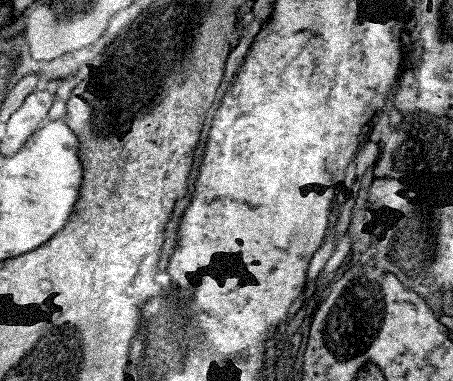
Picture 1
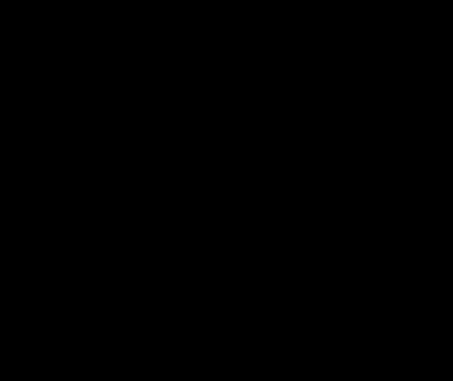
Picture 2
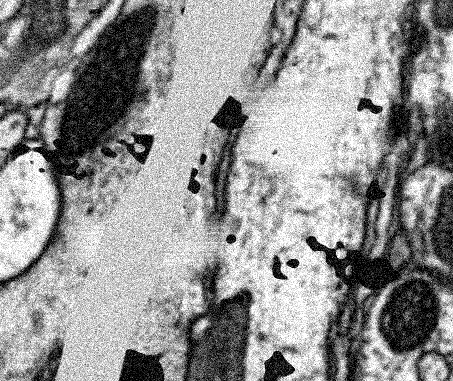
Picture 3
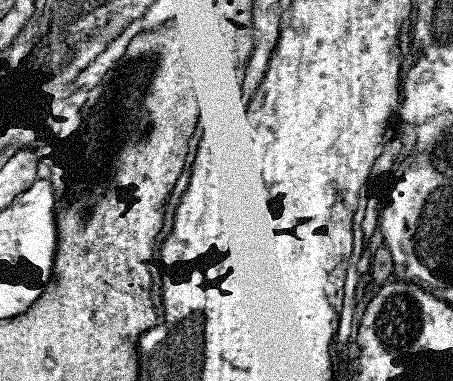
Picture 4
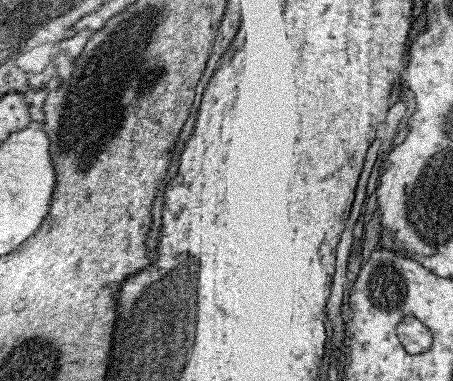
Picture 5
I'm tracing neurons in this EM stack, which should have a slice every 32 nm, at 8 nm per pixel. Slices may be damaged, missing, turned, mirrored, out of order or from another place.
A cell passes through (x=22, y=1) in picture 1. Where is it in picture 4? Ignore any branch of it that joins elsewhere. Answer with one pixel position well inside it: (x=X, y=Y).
(x=1, y=38)

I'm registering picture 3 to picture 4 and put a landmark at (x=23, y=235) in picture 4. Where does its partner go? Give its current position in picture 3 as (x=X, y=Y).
(x=22, y=196)

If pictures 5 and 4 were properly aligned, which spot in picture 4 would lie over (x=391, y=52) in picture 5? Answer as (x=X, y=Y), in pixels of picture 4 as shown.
(x=384, y=88)

